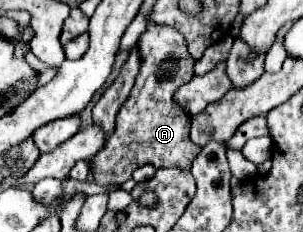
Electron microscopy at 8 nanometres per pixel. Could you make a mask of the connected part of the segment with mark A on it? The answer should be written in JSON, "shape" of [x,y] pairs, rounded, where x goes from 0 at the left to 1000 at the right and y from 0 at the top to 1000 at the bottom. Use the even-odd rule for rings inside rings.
{"shape":[[[498,121],[459,164],[465,224],[465,310],[446,345],[446,371],[386,491],[386,534],[373,578],[353,595],[353,621],[333,655],[300,681],[300,741],[314,793],[406,793],[432,767],[439,733],[479,707],[512,724],[630,724],[637,681],[663,655],[657,621],[637,621],[624,595],[630,509],[578,431],[578,397],[597,362],[637,328],[637,250],[611,207],[604,155],[571,138],[571,121]]]}

